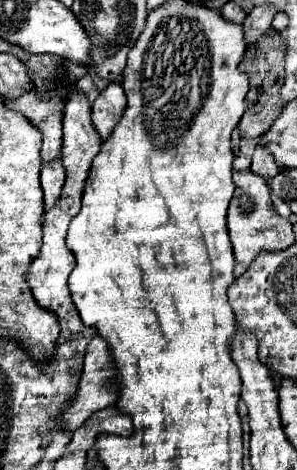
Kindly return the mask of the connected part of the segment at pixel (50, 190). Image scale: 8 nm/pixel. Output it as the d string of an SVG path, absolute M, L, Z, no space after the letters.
M59 157L53 161L53 165L43 167L41 169L41 187L43 187L43 199L45 199L45 211L49 211L57 197L61 195L61 187L65 181L65 173L63 173L63 165L59 161Z

